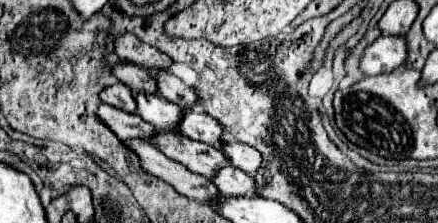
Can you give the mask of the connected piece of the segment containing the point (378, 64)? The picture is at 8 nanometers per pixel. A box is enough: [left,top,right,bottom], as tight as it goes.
[360,36,406,76]

